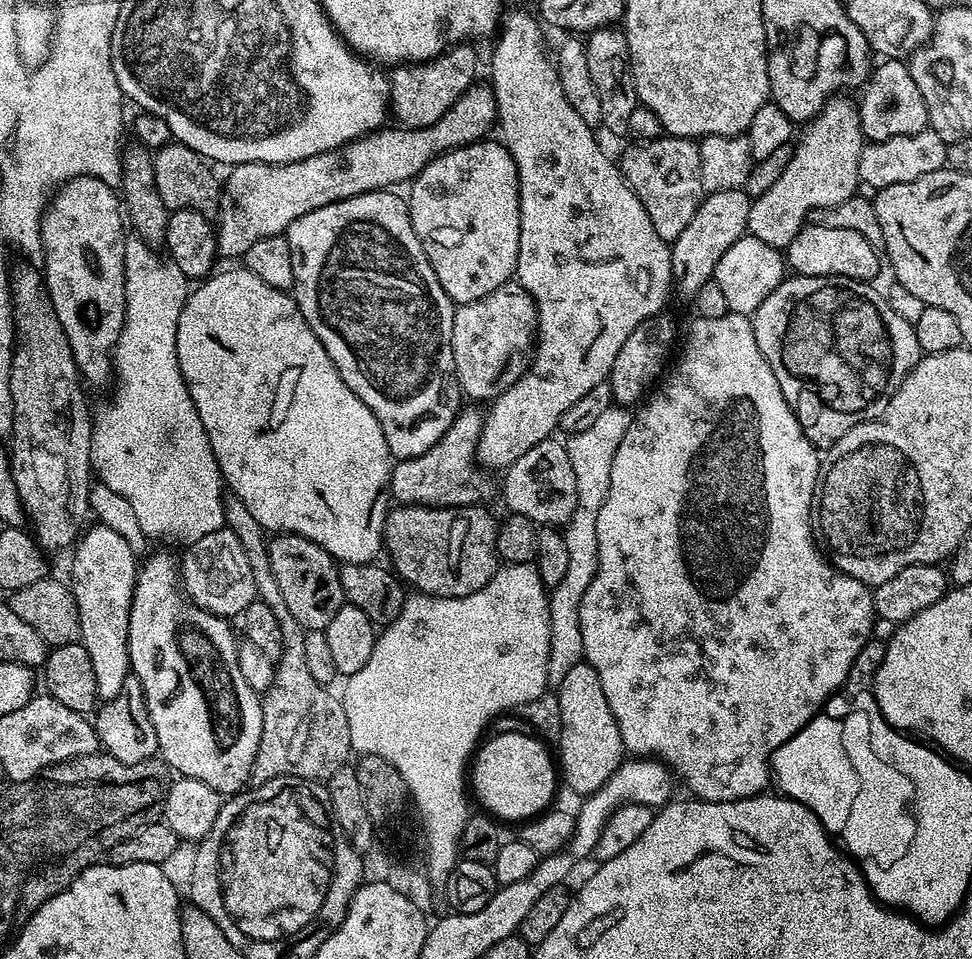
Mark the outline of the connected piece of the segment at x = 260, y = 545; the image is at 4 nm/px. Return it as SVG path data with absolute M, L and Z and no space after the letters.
M235 498L225 499L224 523L238 534L246 556L250 558L250 568L254 570L254 584L259 599L274 610L278 626L282 630L284 648L279 660L275 661L274 682L262 696L262 738L258 742L258 754L254 754L254 766L251 783L262 786L271 780L279 781L284 776L306 778L317 782L326 782L334 770L349 763L348 755L354 749L350 742L350 726L346 722L346 710L341 697L336 696L325 685L319 684L306 667L305 629L290 614L282 590L278 590L276 575L272 569L272 558L268 554L268 540L265 529L254 522L254 514Z

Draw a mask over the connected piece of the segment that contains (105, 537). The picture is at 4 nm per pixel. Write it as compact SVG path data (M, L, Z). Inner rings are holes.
M99 522L93 525L92 529L89 527L77 539L71 553L73 556L70 587L78 606L79 643L83 644L86 654L90 654L97 697L107 702L118 696L118 690L122 690L122 682L126 682L132 666L128 653L128 627L138 571L138 556L130 550L130 542L110 530L110 526Z

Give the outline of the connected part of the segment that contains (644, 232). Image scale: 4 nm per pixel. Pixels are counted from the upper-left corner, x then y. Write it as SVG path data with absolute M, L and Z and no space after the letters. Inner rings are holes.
M505 11L492 48L490 87L496 95L498 128L504 131L502 142L514 158L520 183L520 249L514 276L534 298L538 335L528 371L491 401L492 409L487 409L476 458L488 470L507 470L526 450L542 442L540 432L544 432L544 416L552 416L552 400L578 402L576 368L580 368L580 356L584 356L584 348L592 340L592 324L638 326L644 320L659 317L668 304L668 295L674 292L669 241L658 238L650 214L646 214L620 173L619 163L611 160L596 141L593 125L582 122L578 110L566 102L550 48L548 52L544 45L545 29L533 16Z

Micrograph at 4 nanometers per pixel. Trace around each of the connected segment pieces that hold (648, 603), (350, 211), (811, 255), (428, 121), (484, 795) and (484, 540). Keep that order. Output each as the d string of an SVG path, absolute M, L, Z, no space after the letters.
M737 312L726 313L722 318L702 318L696 316L693 324L688 328L688 337L684 340L684 353L676 364L676 369L668 376L668 381L653 394L652 400L645 399L639 405L632 418L632 424L626 430L626 438L616 451L612 463L612 477L610 490L606 494L606 502L602 502L602 510L598 510L598 570L594 582L582 594L580 607L580 625L582 626L582 646L584 647L584 660L594 670L598 670L598 679L602 681L602 691L606 694L606 702L610 702L610 714L614 714L614 722L618 722L618 730L622 734L625 753L636 758L655 758L668 765L677 777L684 779L684 784L689 788L691 795L697 800L710 802L734 802L742 798L759 796L770 784L770 761L774 750L782 746L798 730L802 730L823 709L824 704L832 696L843 689L846 678L850 674L850 666L854 666L854 658L858 658L858 650L866 646L866 642L873 635L872 620L877 619L876 607L872 601L873 589L867 584L858 582L858 578L850 578L845 572L840 572L828 560L823 551L818 547L817 537L814 535L814 497L816 495L816 479L820 476L821 457L818 455L816 445L806 438L794 410L786 402L782 394L782 386L778 386L778 378L774 378L774 370L770 370L770 362L758 350L758 342L754 338L752 321L749 317L739 316Z
M381 190L358 194L342 202L330 202L330 206L322 206L318 210L310 210L310 214L302 214L302 218L290 225L286 235L294 258L296 304L302 310L310 330L314 330L314 334L322 342L326 354L330 354L330 362L334 362L338 374L342 374L342 382L346 382L346 386L350 386L350 390L354 390L354 394L358 394L358 398L362 398L362 402L366 402L366 406L370 406L372 413L380 420L382 434L386 434L389 450L397 461L401 461L414 458L418 454L426 454L426 450L430 450L430 446L434 446L446 434L446 430L450 430L462 407L462 393L460 379L456 376L452 349L457 305L448 297L446 290L442 290L442 282L438 282L438 274L434 274L434 266L430 266L430 258L426 258L426 250L422 250L418 234L414 234L407 199L403 195L395 196L394 193L392 190Z
M808 224L788 243L786 264L798 276L845 276L851 280L875 281L880 272L881 253L854 230L834 230L830 226Z
M460 42L445 48L441 56L419 64L396 66L390 72L390 112L405 128L429 128L436 124L462 94L473 87L476 76L476 52L471 43Z
M498 733L491 739L485 739L470 760L470 788L474 796L476 791L481 809L504 822L527 822L539 816L553 803L556 780L558 784L558 764L548 753L549 745L526 733Z
M396 506L384 522L383 551L392 559L391 567L401 581L413 584L417 593L425 596L469 596L480 592L496 572L497 517L487 512L487 507L430 508L427 506Z

